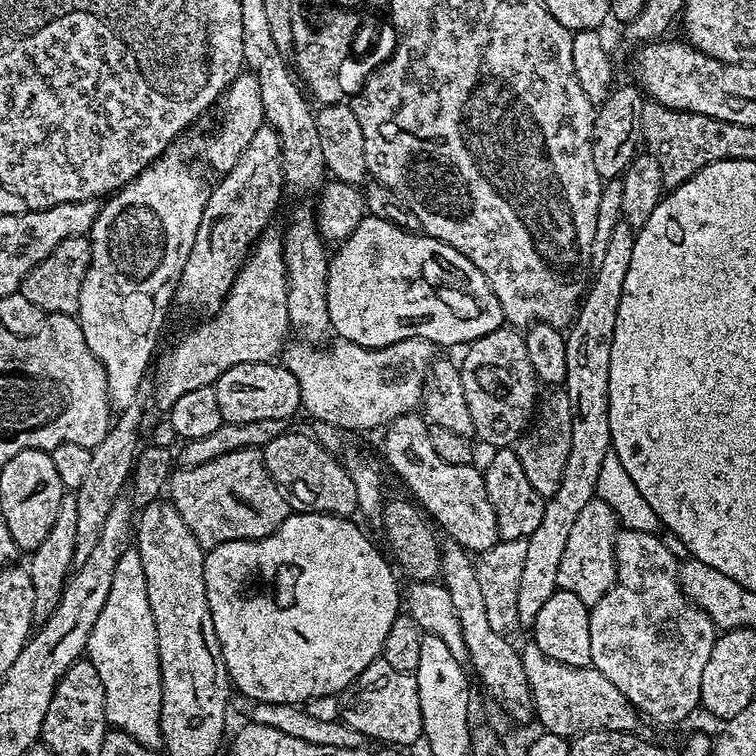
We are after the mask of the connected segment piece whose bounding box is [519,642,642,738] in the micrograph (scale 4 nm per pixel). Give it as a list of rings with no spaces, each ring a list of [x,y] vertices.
[[[528,642],[525,648],[519,649],[522,658],[522,670],[526,670],[526,682],[530,682],[530,690],[532,691],[532,706],[534,709],[535,719],[540,719],[540,728],[546,732],[553,732],[565,738],[575,738],[584,732],[630,732],[639,733],[642,717],[636,708],[622,694],[622,690],[618,690],[618,686],[614,686],[614,682],[610,682],[610,678],[606,678],[606,674],[602,674],[596,668],[575,668],[574,666],[566,666],[562,662],[554,662],[550,658],[546,658],[546,654],[542,654],[542,650],[538,650],[535,642]]]

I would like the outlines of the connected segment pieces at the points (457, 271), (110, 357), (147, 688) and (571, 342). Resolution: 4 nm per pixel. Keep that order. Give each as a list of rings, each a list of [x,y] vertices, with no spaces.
[[[365,215],[356,229],[339,241],[337,248],[340,249],[333,251],[328,261],[326,302],[332,332],[341,340],[367,348],[381,348],[403,340],[429,340],[433,346],[467,346],[505,327],[502,306],[498,306],[498,298],[482,270],[446,242],[420,232],[405,232],[382,218]]]
[[[176,151],[162,153],[129,184],[111,193],[101,203],[90,233],[90,266],[86,278],[82,278],[78,319],[86,346],[106,370],[108,402],[116,410],[137,403],[140,383],[154,360],[160,327],[168,316],[168,307],[173,307],[182,266],[190,258],[190,246],[194,246],[194,234],[198,234],[198,222],[202,222],[202,210],[206,210],[210,184],[200,176],[192,176],[183,154]]]
[[[129,546],[118,558],[118,566],[114,566],[114,579],[110,581],[110,594],[106,594],[106,604],[102,606],[102,612],[98,614],[98,620],[94,622],[94,628],[88,635],[88,647],[86,659],[98,670],[98,678],[102,678],[104,687],[104,719],[117,732],[130,734],[138,742],[142,742],[147,748],[159,749],[162,741],[160,738],[160,715],[162,714],[162,674],[160,673],[160,659],[158,658],[158,634],[154,630],[154,614],[150,614],[150,598],[146,594],[146,574],[142,570],[142,558],[135,547]]]
[[[621,222],[614,226],[614,234],[610,234],[610,242],[606,246],[606,254],[602,262],[595,265],[588,291],[576,311],[576,319],[567,329],[566,342],[566,378],[562,385],[570,398],[572,407],[572,433],[570,434],[570,458],[566,460],[566,471],[562,474],[562,483],[554,494],[547,497],[542,514],[542,523],[534,534],[528,537],[526,546],[526,563],[522,569],[522,579],[518,586],[518,618],[520,624],[531,626],[538,618],[538,610],[556,593],[558,582],[558,566],[562,562],[562,554],[566,551],[566,541],[570,538],[570,530],[578,513],[586,507],[586,502],[596,499],[598,474],[602,467],[602,458],[612,446],[610,434],[610,414],[608,413],[608,391],[610,390],[610,346],[614,342],[614,326],[618,322],[618,302],[622,302],[622,286],[626,283],[626,270],[630,270],[630,257],[634,254],[636,232],[629,224]]]

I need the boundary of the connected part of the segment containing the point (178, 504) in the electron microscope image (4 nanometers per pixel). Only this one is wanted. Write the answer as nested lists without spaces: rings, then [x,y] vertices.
[[[259,448],[234,450],[202,466],[177,467],[166,492],[182,522],[190,526],[190,534],[194,534],[206,550],[235,540],[266,538],[274,534],[290,514],[290,501],[266,470],[264,453]]]

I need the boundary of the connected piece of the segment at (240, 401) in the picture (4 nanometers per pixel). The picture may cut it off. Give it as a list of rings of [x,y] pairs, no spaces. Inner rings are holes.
[[[242,362],[242,366],[230,366],[226,374],[219,376],[214,385],[218,394],[218,410],[222,410],[225,424],[238,422],[270,422],[271,420],[291,421],[297,411],[301,411],[300,387],[298,378],[290,374],[290,370],[280,362]]]

